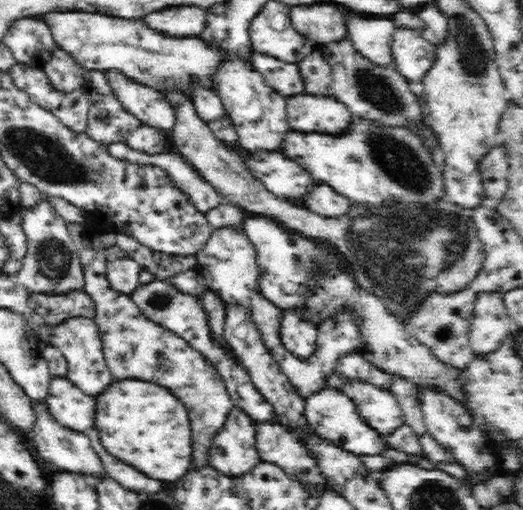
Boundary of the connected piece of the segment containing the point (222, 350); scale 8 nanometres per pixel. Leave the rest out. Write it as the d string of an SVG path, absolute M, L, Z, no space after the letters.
M168 279L148 280L141 283L130 295L144 314L148 314L152 320L176 332L209 361L216 373L224 380L233 405L242 407L257 422L281 425L276 408L260 393L245 365L234 355L228 343L223 338L218 338L216 330L212 330L210 314L197 295L180 290L172 280Z

